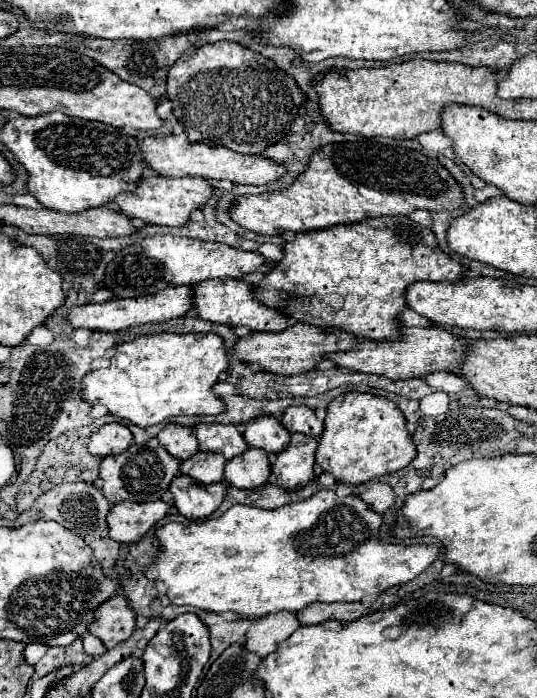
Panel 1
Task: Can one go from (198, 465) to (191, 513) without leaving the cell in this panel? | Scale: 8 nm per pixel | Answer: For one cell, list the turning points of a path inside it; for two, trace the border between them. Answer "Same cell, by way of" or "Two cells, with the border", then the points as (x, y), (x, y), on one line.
Two cells, with the border (180, 473), (187, 475), (188, 477), (191, 477), (194, 481), (197, 481), (201, 484), (209, 485), (212, 483), (221, 482)

